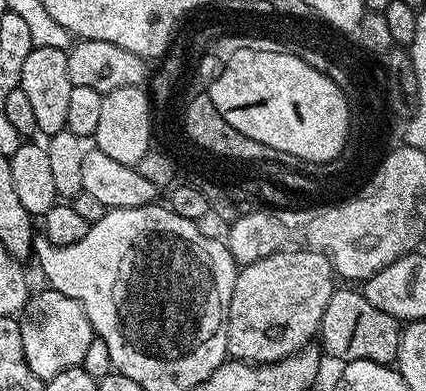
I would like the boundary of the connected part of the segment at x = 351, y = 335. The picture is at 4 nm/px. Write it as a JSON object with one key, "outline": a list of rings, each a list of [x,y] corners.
{"outline":[[[339,287],[325,307],[317,337],[322,352],[326,356],[328,353],[338,363],[372,361],[391,365],[399,350],[400,332],[401,322],[393,319],[393,315],[385,315],[385,311],[377,311],[377,307],[373,307],[373,303],[369,303],[369,299],[365,299],[358,288]]]}

